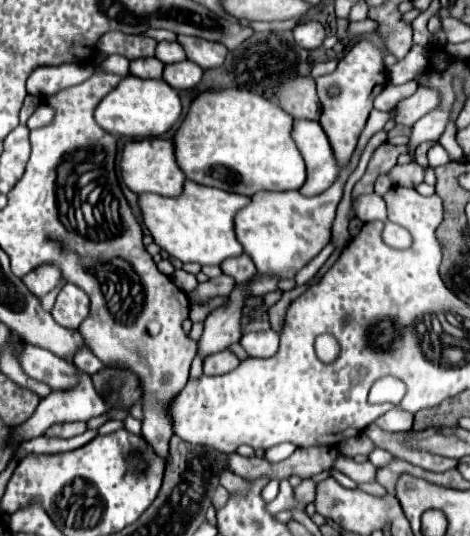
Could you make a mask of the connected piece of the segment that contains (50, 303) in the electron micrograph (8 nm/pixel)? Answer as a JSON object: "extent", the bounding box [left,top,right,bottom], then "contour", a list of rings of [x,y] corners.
{"extent":[41,277,66,312],"contour":[[[61,277],[58,286],[41,299],[42,307],[44,308],[44,310],[46,310],[46,312],[51,312],[55,303],[56,297],[65,283],[66,283],[66,280],[64,279],[64,277]]]}

